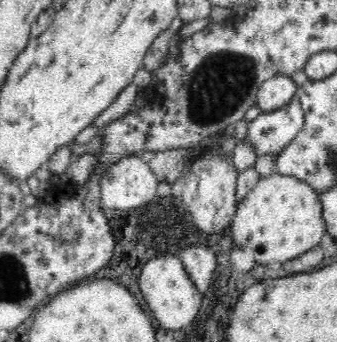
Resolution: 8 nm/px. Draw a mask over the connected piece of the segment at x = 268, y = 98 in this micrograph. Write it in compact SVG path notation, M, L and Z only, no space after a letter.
M278 75L268 78L258 88L256 96L256 105L263 112L273 112L278 108L290 103L296 96L298 86L292 80L291 76Z

